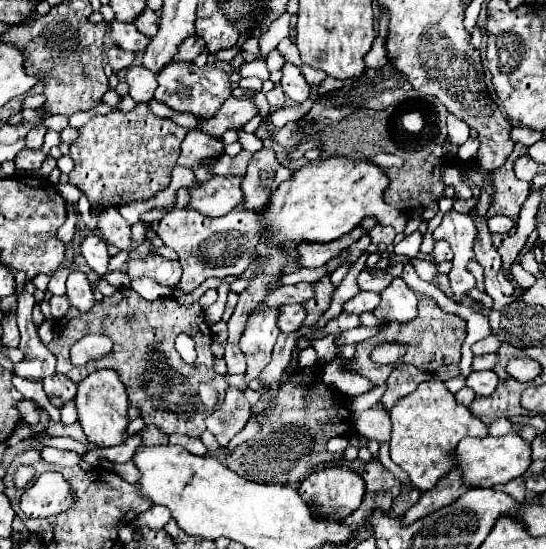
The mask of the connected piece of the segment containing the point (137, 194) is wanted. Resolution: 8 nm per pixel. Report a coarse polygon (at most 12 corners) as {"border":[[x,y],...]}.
{"border":[[143,103],[95,115],[69,155],[91,207],[169,185],[187,131]]}

